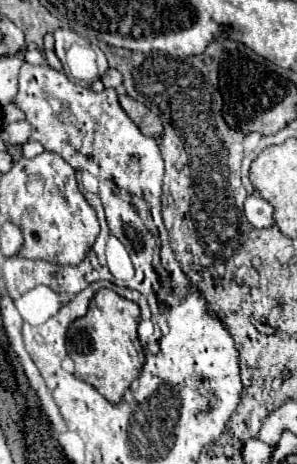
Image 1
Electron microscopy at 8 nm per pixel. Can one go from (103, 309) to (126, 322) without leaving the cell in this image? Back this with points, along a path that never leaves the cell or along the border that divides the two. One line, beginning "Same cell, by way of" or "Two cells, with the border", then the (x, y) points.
Same cell, by way of (114, 321)

